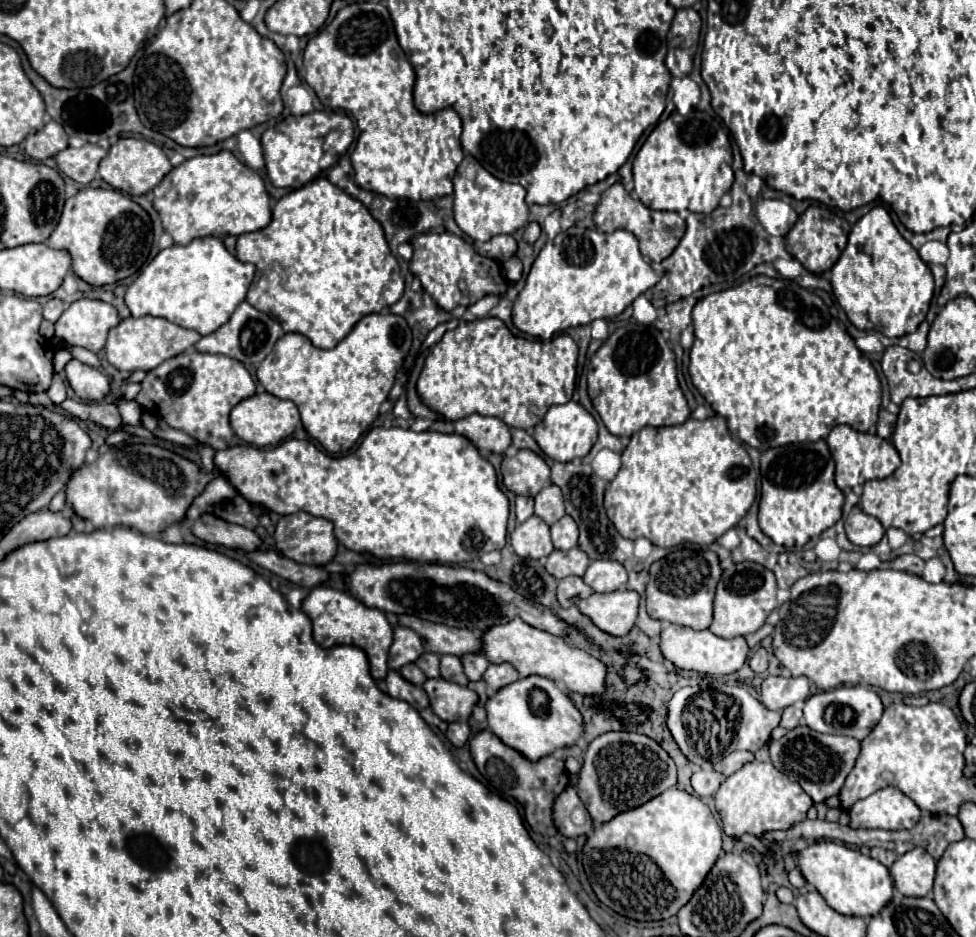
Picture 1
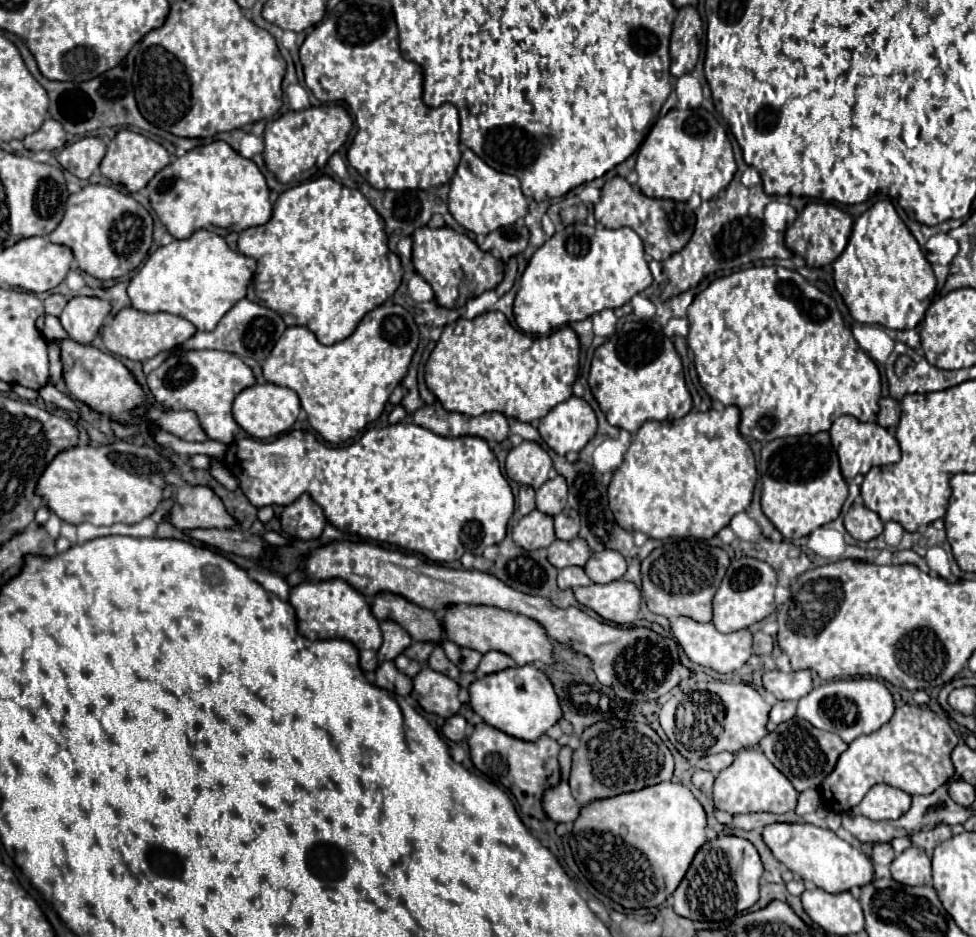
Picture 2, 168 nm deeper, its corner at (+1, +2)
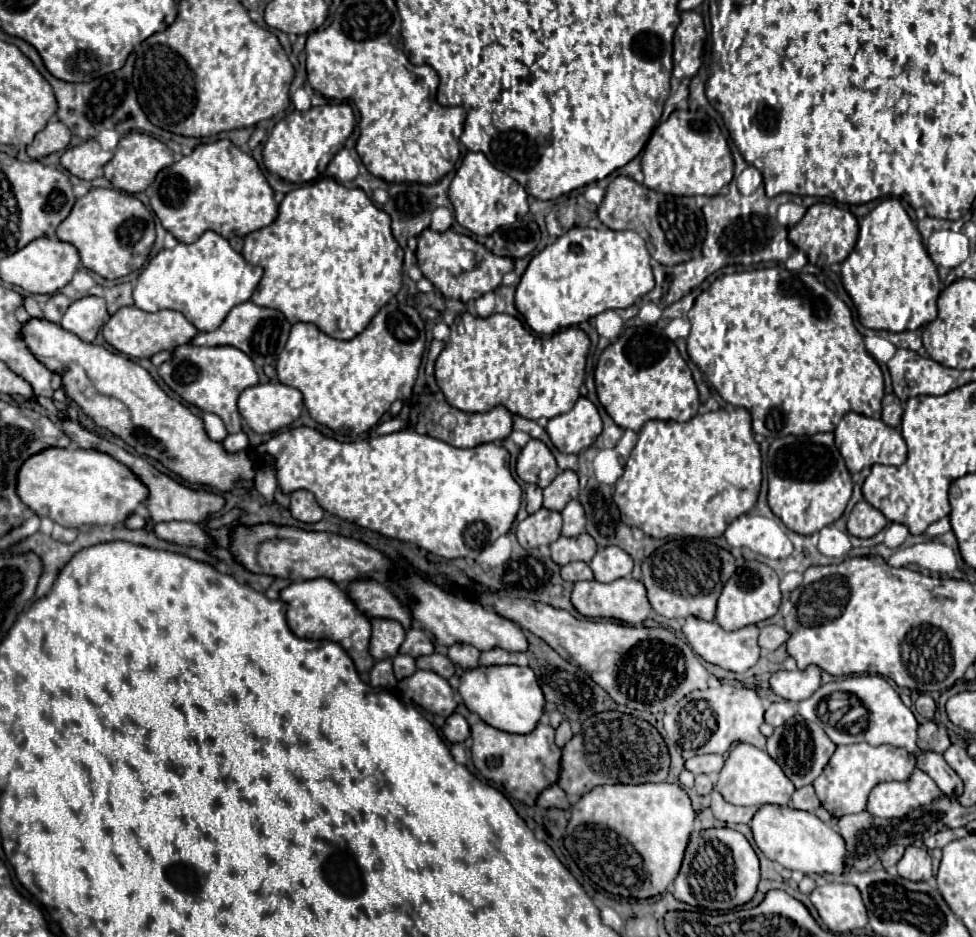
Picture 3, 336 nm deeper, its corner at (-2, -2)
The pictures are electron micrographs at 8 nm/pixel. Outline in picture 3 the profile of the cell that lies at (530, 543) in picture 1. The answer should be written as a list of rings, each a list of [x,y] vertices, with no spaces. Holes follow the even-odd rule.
[[[540,508],[516,526],[516,536],[522,548],[538,548],[558,540],[562,530],[562,516],[556,510]]]

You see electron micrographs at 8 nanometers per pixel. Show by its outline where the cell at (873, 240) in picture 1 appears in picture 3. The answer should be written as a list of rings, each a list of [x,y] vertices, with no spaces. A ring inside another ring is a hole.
[[[898,198],[880,202],[862,220],[858,242],[842,262],[842,282],[866,328],[904,332],[918,330],[936,318],[936,298],[942,292],[942,282],[922,244],[920,232]]]

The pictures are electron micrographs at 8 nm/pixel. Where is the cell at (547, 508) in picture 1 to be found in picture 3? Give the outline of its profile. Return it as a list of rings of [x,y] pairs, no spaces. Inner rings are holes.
[[[574,470],[560,472],[550,486],[544,488],[544,508],[564,510],[564,506],[578,496],[578,476]]]

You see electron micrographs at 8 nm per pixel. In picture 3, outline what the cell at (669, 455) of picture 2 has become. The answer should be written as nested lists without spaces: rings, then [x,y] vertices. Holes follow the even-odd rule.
[[[720,408],[714,412],[706,412],[706,414],[696,414],[694,418],[690,418],[688,422],[674,422],[674,420],[648,420],[642,430],[638,432],[638,442],[632,450],[632,454],[626,460],[624,466],[624,474],[620,476],[620,480],[614,486],[614,502],[620,508],[620,516],[622,522],[628,526],[636,526],[640,528],[646,536],[652,538],[666,538],[666,536],[696,536],[696,538],[716,538],[722,536],[726,526],[738,518],[740,514],[746,514],[758,500],[758,492],[760,492],[760,484],[762,484],[762,456],[760,456],[760,446],[754,440],[752,434],[752,424],[750,424],[750,412],[746,412],[746,408]]]

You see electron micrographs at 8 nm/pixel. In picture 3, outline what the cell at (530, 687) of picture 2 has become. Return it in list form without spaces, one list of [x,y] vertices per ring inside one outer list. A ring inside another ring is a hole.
[[[478,666],[466,670],[460,676],[458,694],[462,696],[466,708],[476,712],[486,724],[514,734],[532,732],[544,710],[544,696],[538,688],[536,676],[528,666]]]

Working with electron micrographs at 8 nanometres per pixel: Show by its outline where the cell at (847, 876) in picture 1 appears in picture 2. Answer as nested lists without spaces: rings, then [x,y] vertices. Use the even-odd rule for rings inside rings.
[[[771,824],[763,830],[763,840],[771,848],[773,856],[793,874],[801,876],[807,882],[813,882],[817,888],[829,894],[863,888],[875,880],[871,858],[865,856],[859,848],[853,848],[849,842],[837,838],[835,832],[827,828],[813,824]]]

